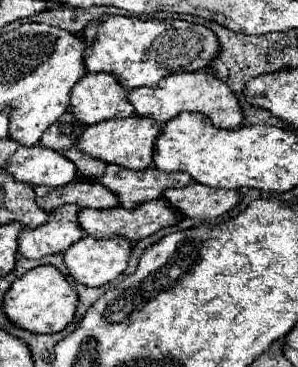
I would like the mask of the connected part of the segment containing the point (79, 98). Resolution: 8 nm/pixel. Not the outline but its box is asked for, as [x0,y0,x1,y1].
[70,73,132,125]

